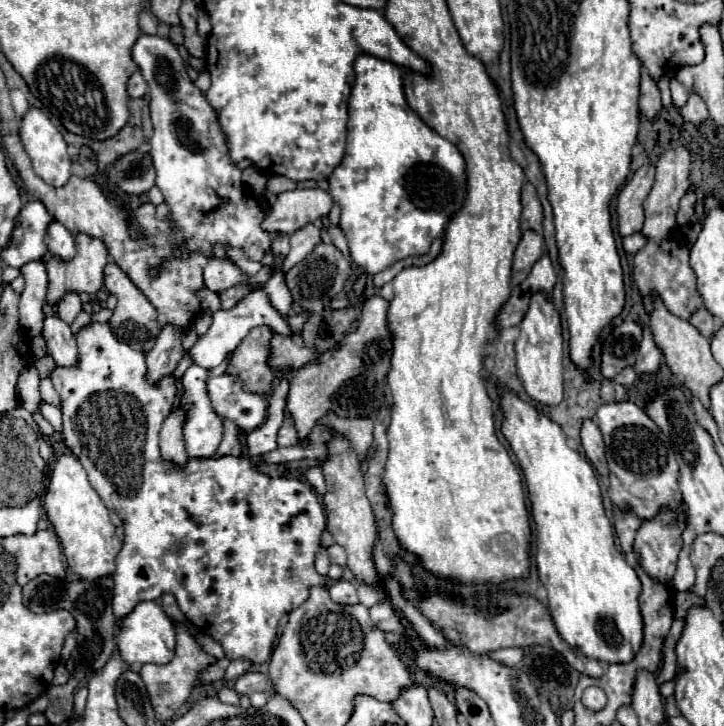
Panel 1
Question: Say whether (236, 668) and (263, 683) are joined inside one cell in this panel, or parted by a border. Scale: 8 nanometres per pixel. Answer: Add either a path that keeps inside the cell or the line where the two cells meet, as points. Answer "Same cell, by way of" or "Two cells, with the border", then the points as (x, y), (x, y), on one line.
Two cells, with the border (232, 681), (236, 680), (237, 678), (241, 677), (241, 675), (244, 675), (245, 673), (249, 672), (251, 669), (254, 668)

